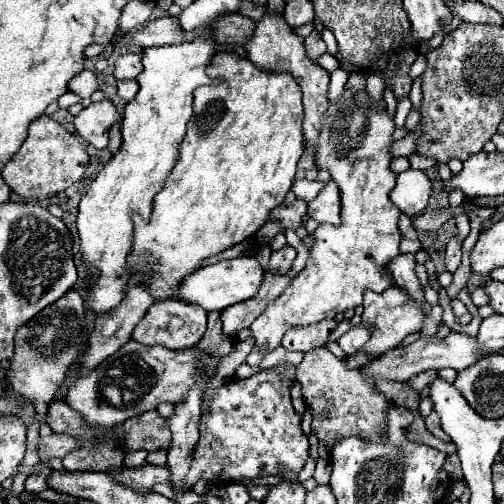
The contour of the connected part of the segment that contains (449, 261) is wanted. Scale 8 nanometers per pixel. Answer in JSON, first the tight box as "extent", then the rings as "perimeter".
{"extent":[445,238,461,274],"perimeter":[[[451,238],[445,250],[445,268],[453,274],[461,264],[461,242],[457,238]]]}

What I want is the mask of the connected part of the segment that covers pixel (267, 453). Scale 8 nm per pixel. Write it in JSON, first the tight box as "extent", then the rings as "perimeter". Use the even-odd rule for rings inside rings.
{"extent":[183,370,309,490],"perimeter":[[[263,370],[255,376],[243,380],[229,380],[221,388],[209,394],[209,410],[199,426],[199,442],[193,450],[189,474],[183,480],[185,488],[191,490],[199,478],[211,484],[229,484],[255,480],[263,476],[287,476],[287,480],[297,480],[305,460],[309,458],[309,442],[301,430],[301,420],[291,406],[291,380],[279,376],[275,370]]]}

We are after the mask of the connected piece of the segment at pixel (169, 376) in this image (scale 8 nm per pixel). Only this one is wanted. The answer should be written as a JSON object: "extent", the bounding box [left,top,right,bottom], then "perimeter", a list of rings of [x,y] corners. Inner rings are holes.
{"extent":[67,340,201,426],"perimeter":[[[129,340],[115,354],[103,360],[97,370],[91,370],[87,376],[81,376],[71,384],[67,404],[77,410],[87,424],[113,426],[115,422],[125,422],[127,418],[153,410],[159,402],[181,402],[185,392],[199,378],[199,374],[193,374],[193,368],[201,358],[201,352],[195,347],[169,350],[163,346],[143,346]]]}

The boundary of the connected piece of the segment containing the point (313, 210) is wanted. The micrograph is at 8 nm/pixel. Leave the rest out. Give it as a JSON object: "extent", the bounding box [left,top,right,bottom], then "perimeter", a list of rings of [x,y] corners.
{"extent":[309,180,341,224],"perimeter":[[[331,180],[325,184],[325,188],[309,202],[309,218],[329,224],[339,224],[339,212],[341,212],[341,200],[339,200],[339,188]]]}

